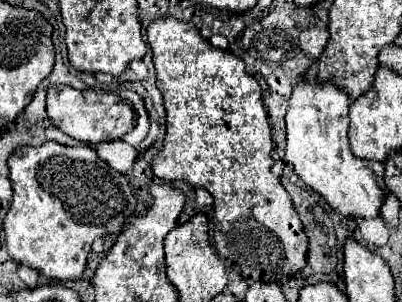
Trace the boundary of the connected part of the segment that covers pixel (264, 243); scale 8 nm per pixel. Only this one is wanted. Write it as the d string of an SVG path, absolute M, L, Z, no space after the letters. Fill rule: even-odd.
M175 17L155 19L147 27L147 39L153 49L157 89L163 95L167 113L163 149L153 157L151 173L165 181L189 181L193 187L203 187L213 195L213 221L221 231L213 233L215 249L221 259L241 269L241 275L249 285L255 281L285 283L305 267L309 241L303 233L299 215L293 209L291 195L285 191L279 177L271 173L273 141L259 83L245 71L245 63L239 57L209 45L191 21L185 23Z

